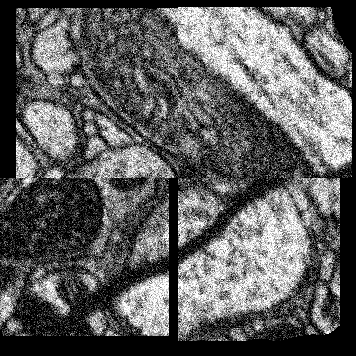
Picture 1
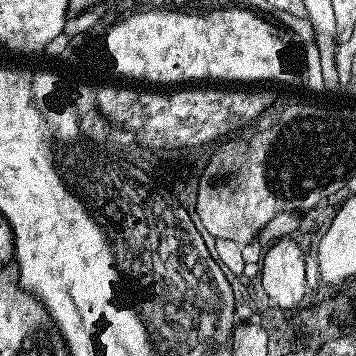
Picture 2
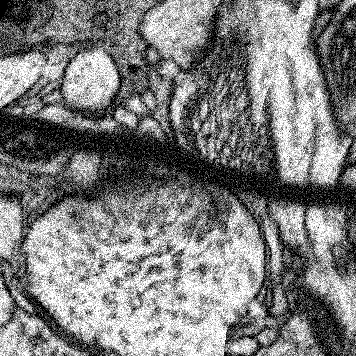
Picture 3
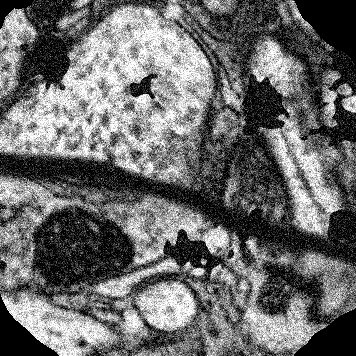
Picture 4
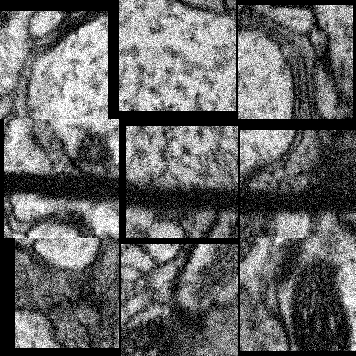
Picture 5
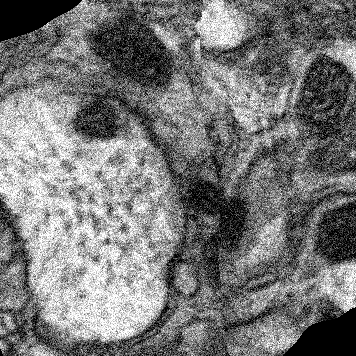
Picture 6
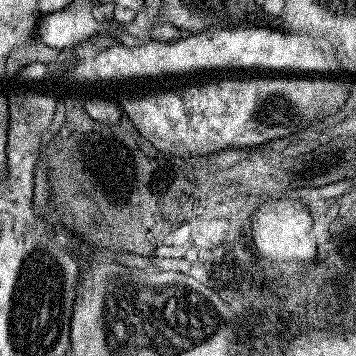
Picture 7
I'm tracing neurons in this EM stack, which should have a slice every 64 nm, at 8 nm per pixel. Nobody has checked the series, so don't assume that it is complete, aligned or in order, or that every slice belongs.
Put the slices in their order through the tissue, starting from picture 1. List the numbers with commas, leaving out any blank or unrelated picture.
1, 2, 3, 4, 5, 6, 7

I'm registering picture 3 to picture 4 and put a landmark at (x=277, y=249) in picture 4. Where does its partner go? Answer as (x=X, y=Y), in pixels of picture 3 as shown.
(x=214, y=103)

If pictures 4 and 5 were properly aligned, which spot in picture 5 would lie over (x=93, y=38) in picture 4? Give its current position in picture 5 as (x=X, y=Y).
(x=226, y=21)

